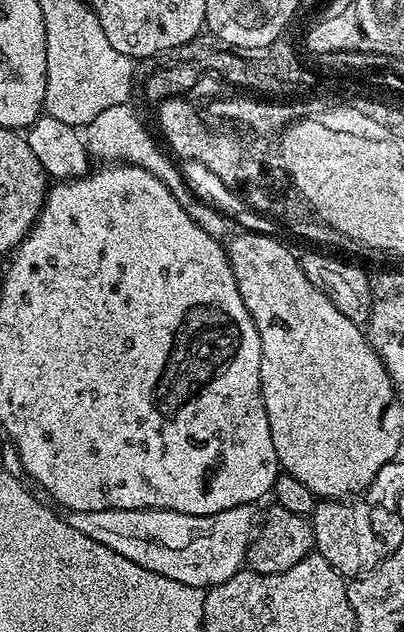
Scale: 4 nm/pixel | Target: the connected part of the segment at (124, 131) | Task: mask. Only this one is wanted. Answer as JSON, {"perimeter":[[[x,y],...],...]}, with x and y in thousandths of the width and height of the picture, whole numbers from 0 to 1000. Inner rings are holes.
{"perimeter":[[[319,163],[297,168],[267,168],[267,174],[238,180],[238,187],[228,187],[228,193],[210,198],[208,220],[225,248],[243,252],[245,247],[252,256],[334,259],[356,269],[366,269],[366,275],[386,275],[386,282],[396,282],[396,288],[406,288],[406,294],[416,294],[416,301],[426,301],[426,307],[441,315],[446,326],[455,326],[455,332],[465,332],[475,351],[485,351],[495,358],[495,364],[525,370],[525,377],[537,380],[567,381],[569,375],[582,372],[584,367],[577,351],[545,331],[527,329],[525,324],[507,323],[500,316],[488,316],[460,299],[460,291],[450,286],[448,275],[441,274],[438,263],[443,264],[443,261],[413,245],[403,229],[386,220],[384,210],[379,207],[371,210],[361,204],[361,196],[342,185],[339,174],[322,169]],[[399,233],[406,242],[401,242]]]}

